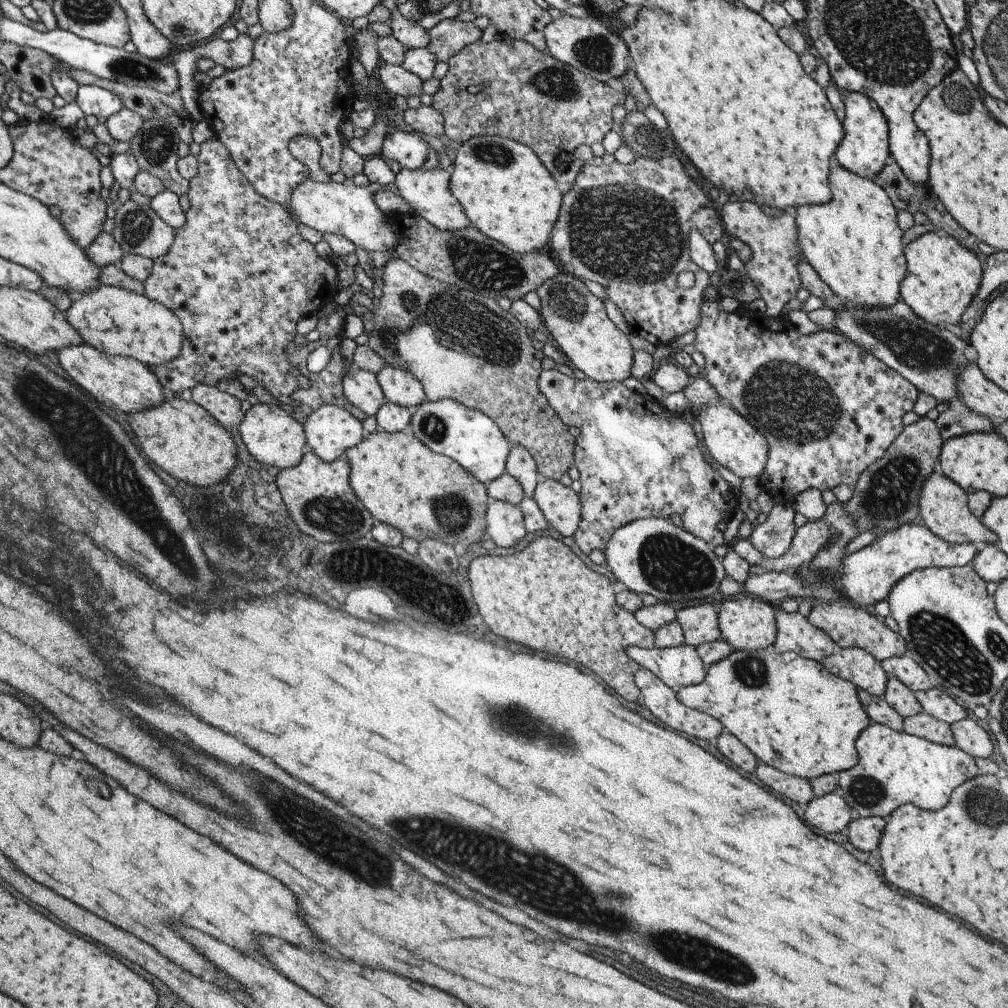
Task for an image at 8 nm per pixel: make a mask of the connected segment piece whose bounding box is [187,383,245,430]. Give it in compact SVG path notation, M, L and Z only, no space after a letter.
M200 383L190 388L187 396L196 404L202 405L202 408L207 409L227 430L231 430L232 426L238 426L242 418L245 418L240 408L240 399L226 392L220 392L217 386L211 387Z

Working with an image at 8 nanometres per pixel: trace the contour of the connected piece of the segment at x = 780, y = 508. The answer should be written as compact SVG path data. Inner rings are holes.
M778 503L767 514L766 521L753 528L747 538L764 556L778 558L789 548L797 531L792 504Z

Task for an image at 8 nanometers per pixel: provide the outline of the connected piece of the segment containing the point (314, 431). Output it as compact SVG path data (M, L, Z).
M322 405L311 412L304 427L314 454L329 463L344 457L349 448L366 437L362 422L348 409L336 405Z

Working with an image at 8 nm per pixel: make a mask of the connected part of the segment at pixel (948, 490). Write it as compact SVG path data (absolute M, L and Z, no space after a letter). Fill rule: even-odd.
M939 468L934 469L925 480L919 496L920 520L936 536L947 543L960 544L984 542L998 544L998 535L982 524L968 508L967 492L958 486L951 478L944 475Z

